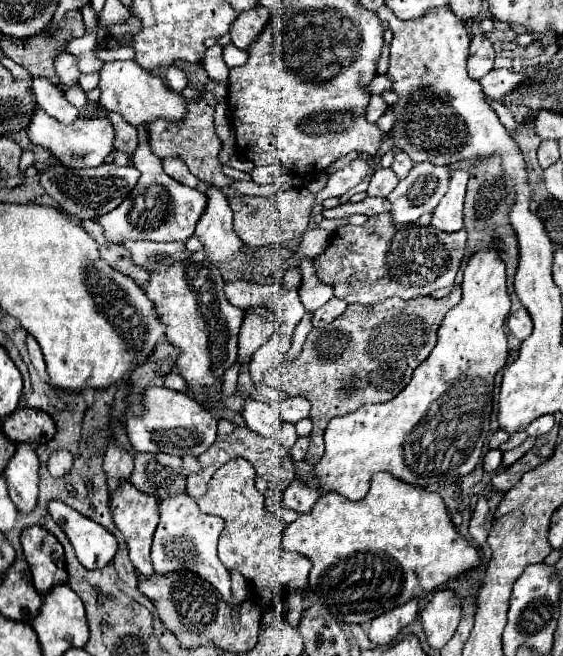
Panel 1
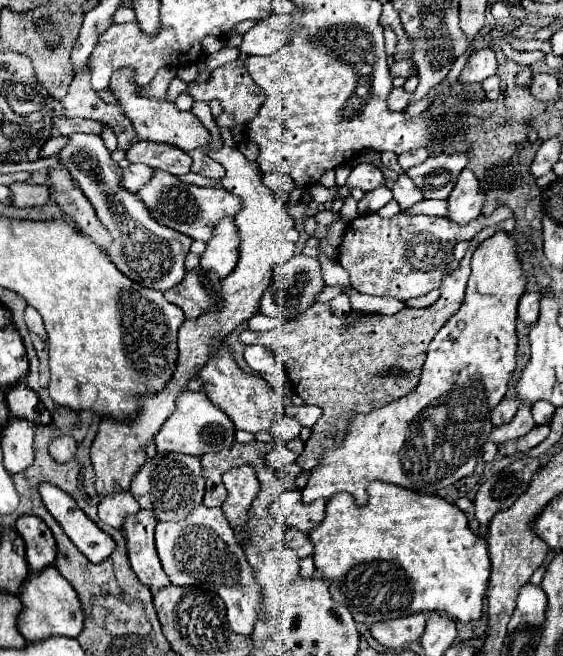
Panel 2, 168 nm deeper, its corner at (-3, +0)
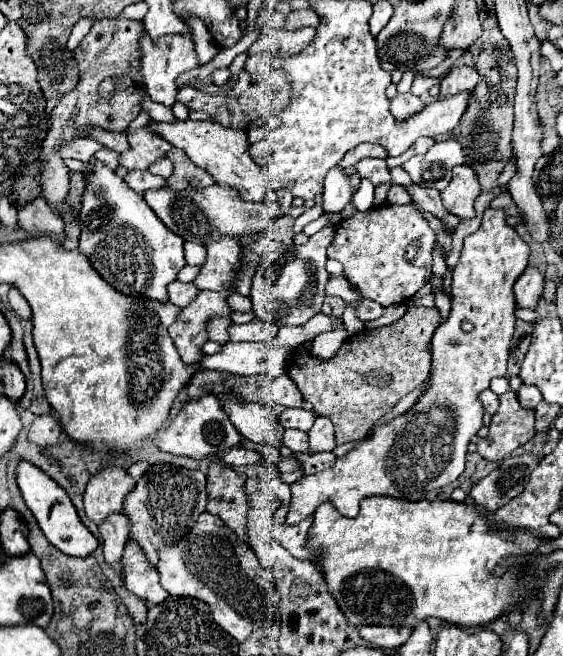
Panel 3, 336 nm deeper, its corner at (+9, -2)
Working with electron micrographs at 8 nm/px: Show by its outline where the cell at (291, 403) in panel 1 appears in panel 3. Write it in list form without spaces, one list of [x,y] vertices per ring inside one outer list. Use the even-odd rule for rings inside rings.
[[[284,409],[284,413],[280,415],[280,425],[282,427],[292,427],[292,429],[300,429],[300,431],[310,431],[310,427],[316,421],[316,413],[310,409]]]

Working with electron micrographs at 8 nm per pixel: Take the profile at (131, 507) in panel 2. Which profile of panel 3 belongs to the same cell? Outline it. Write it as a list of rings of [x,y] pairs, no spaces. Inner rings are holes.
[[[120,511],[120,515],[112,515],[112,519],[108,519],[108,523],[100,523],[98,529],[102,535],[106,563],[110,563],[110,565],[118,563],[122,557],[124,543],[128,541],[128,515]]]

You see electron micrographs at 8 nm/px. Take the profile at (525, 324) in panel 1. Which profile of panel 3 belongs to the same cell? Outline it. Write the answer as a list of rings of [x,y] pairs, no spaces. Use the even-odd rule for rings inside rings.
[[[528,267],[520,279],[516,281],[514,295],[516,295],[516,305],[520,309],[536,309],[544,291],[544,277],[538,269]]]

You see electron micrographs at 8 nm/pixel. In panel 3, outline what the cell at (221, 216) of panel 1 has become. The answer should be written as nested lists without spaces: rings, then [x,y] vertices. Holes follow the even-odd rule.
[[[224,235],[224,239],[206,243],[206,263],[200,267],[200,273],[194,279],[198,289],[220,291],[226,283],[232,281],[232,271],[240,261],[238,239]]]

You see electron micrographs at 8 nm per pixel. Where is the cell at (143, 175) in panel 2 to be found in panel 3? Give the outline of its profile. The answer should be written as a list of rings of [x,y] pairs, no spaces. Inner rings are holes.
[[[128,171],[126,183],[128,183],[136,193],[144,193],[146,189],[164,187],[164,185],[166,185],[166,179],[156,177],[156,175],[152,175],[150,171]]]

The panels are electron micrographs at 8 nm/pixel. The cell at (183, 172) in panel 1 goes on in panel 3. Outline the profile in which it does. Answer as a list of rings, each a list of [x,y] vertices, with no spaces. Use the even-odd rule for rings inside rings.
[[[146,127],[136,131],[134,135],[128,135],[128,143],[130,143],[130,149],[120,153],[118,157],[118,163],[128,171],[148,169],[152,163],[164,159],[164,155],[172,149],[168,141],[148,131]]]

